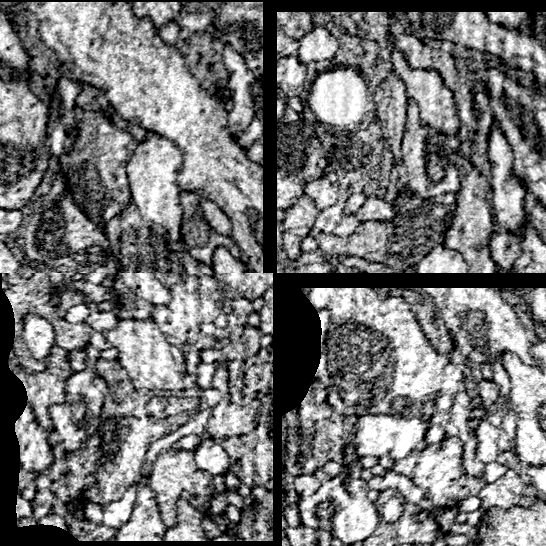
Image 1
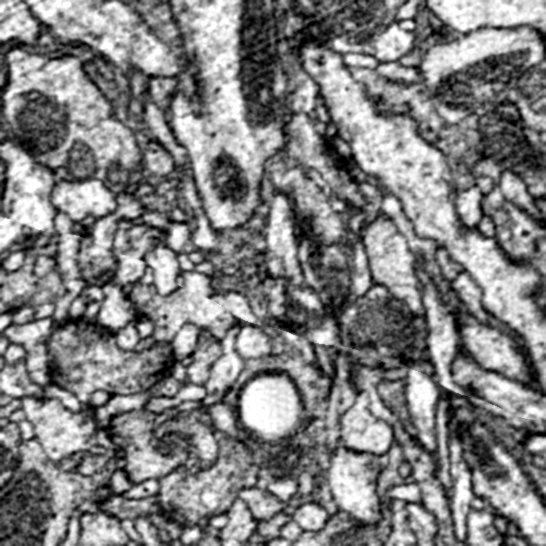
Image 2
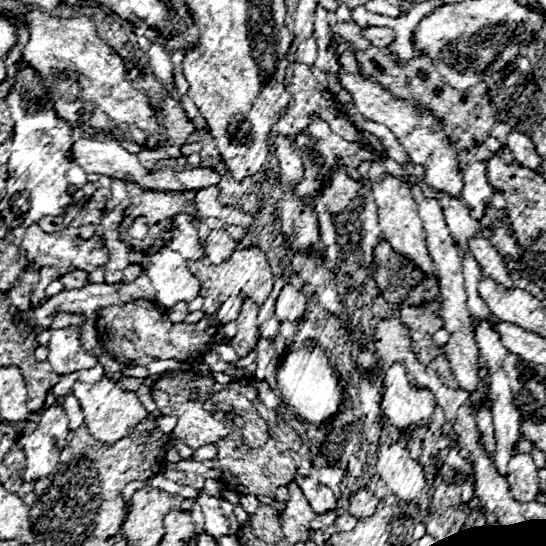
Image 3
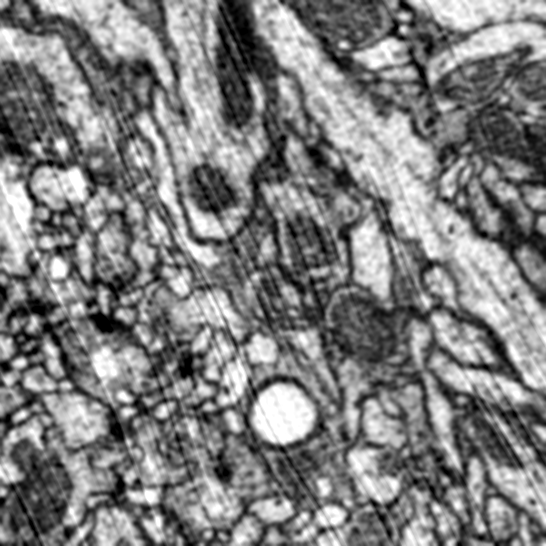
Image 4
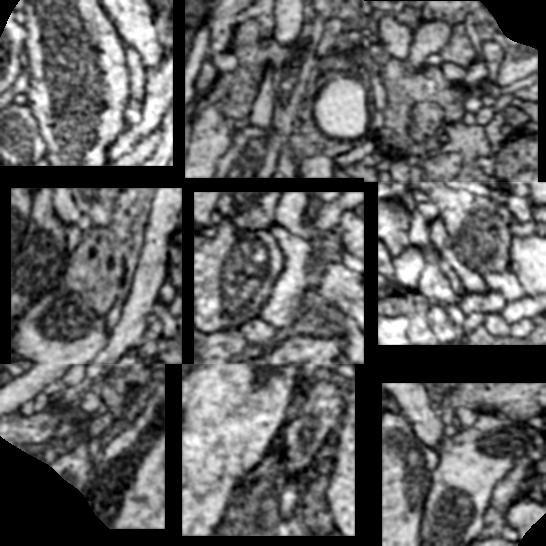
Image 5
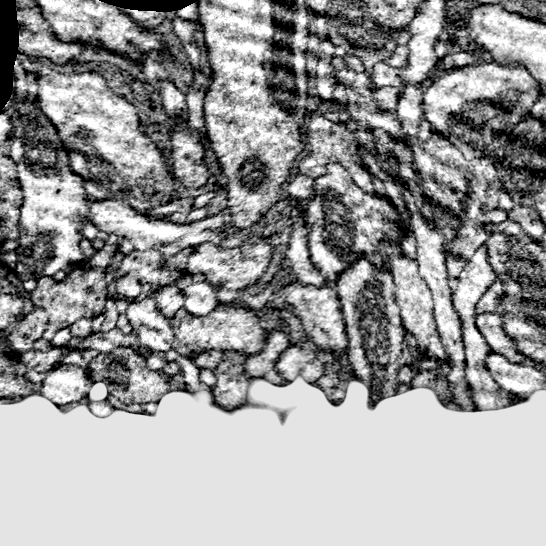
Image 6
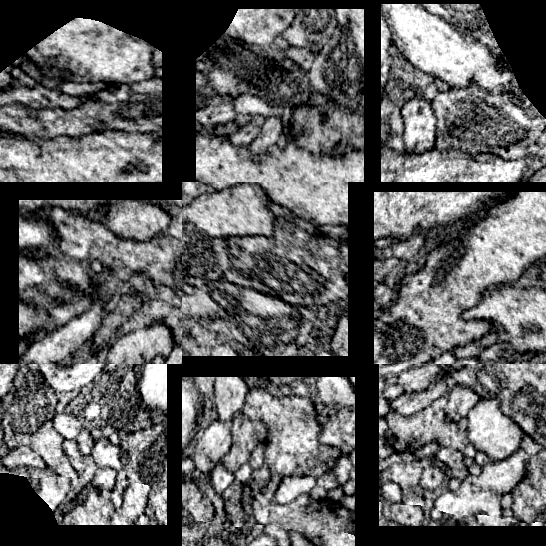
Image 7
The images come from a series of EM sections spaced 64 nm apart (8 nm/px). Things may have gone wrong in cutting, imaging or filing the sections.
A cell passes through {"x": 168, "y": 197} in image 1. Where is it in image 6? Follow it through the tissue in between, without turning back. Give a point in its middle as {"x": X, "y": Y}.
{"x": 413, "y": 296}

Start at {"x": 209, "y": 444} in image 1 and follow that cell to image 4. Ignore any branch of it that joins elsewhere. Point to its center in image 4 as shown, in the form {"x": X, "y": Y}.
{"x": 152, "y": 524}

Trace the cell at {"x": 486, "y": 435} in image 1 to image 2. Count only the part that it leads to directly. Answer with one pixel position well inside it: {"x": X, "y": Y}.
{"x": 178, "y": 235}

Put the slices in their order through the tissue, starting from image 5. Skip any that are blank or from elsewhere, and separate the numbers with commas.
5, 6, 3, 2, 4, 7, 1

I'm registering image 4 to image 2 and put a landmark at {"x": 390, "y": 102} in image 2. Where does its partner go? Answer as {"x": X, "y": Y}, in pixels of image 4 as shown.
{"x": 381, "y": 108}

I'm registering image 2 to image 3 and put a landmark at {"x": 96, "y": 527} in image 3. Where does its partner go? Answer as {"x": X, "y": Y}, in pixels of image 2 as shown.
{"x": 45, "y": 542}

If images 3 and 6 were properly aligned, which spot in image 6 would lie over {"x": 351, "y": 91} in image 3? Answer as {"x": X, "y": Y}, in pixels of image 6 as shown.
{"x": 373, "y": 147}

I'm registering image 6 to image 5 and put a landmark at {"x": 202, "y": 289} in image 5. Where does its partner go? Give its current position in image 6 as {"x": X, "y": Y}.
{"x": 360, "y": 195}

